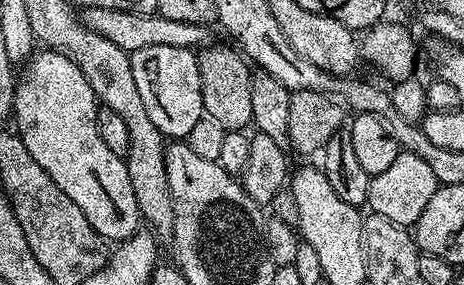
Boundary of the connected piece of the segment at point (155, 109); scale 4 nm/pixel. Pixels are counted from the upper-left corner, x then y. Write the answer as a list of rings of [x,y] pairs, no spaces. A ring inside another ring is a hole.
[[[149,45],[149,49],[130,52],[133,81],[145,100],[149,121],[157,125],[164,137],[186,140],[189,129],[205,114],[201,101],[201,73],[196,52],[177,45]]]

